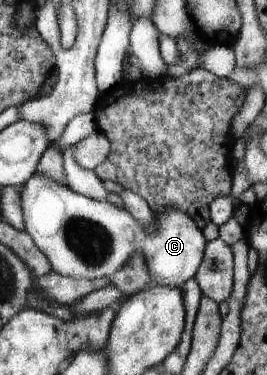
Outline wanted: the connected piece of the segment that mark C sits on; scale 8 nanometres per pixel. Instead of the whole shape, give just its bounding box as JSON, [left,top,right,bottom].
[19,173,208,289]

